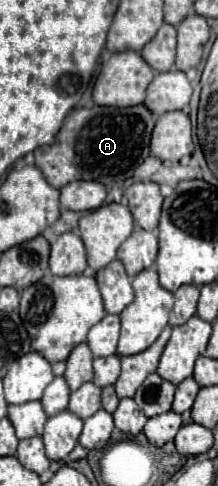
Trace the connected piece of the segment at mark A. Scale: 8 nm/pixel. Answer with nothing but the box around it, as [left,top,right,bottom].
[35,105,155,189]

